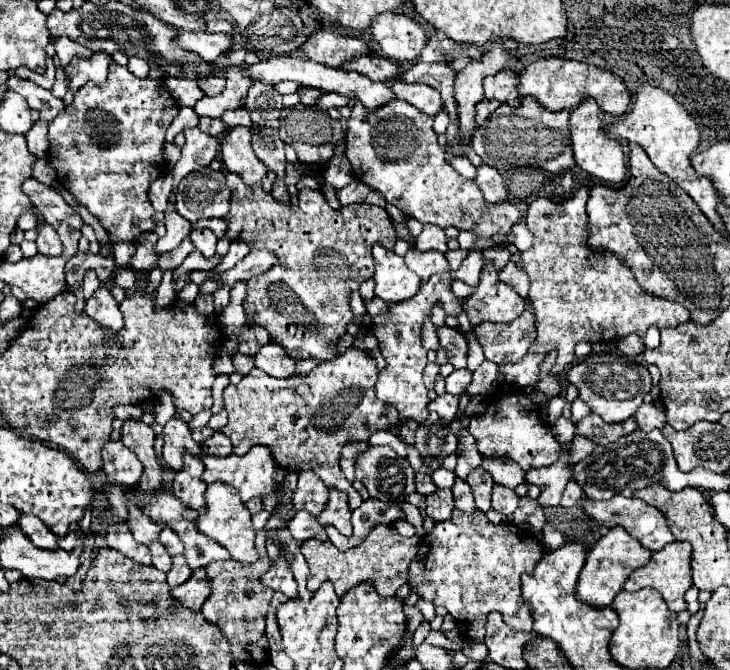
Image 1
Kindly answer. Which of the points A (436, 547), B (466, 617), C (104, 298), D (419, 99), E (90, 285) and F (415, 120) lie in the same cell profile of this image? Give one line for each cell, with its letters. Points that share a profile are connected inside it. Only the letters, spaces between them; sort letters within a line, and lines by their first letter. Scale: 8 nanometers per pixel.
A B
C
D
E
F

